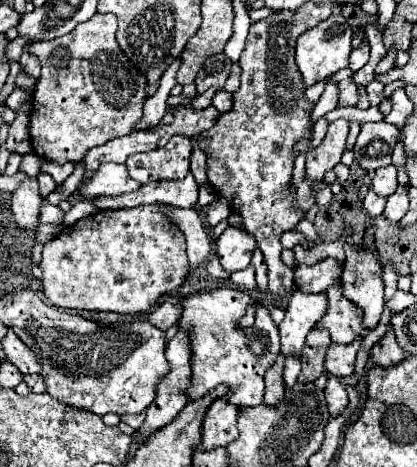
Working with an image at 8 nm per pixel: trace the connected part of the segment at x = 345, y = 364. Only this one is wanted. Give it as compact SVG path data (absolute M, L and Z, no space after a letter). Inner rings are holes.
M356 337L352 343L348 345L340 345L340 343L330 343L328 351L326 351L326 371L334 371L340 377L352 375L354 373L354 361L356 361L356 353L362 345L362 337Z

